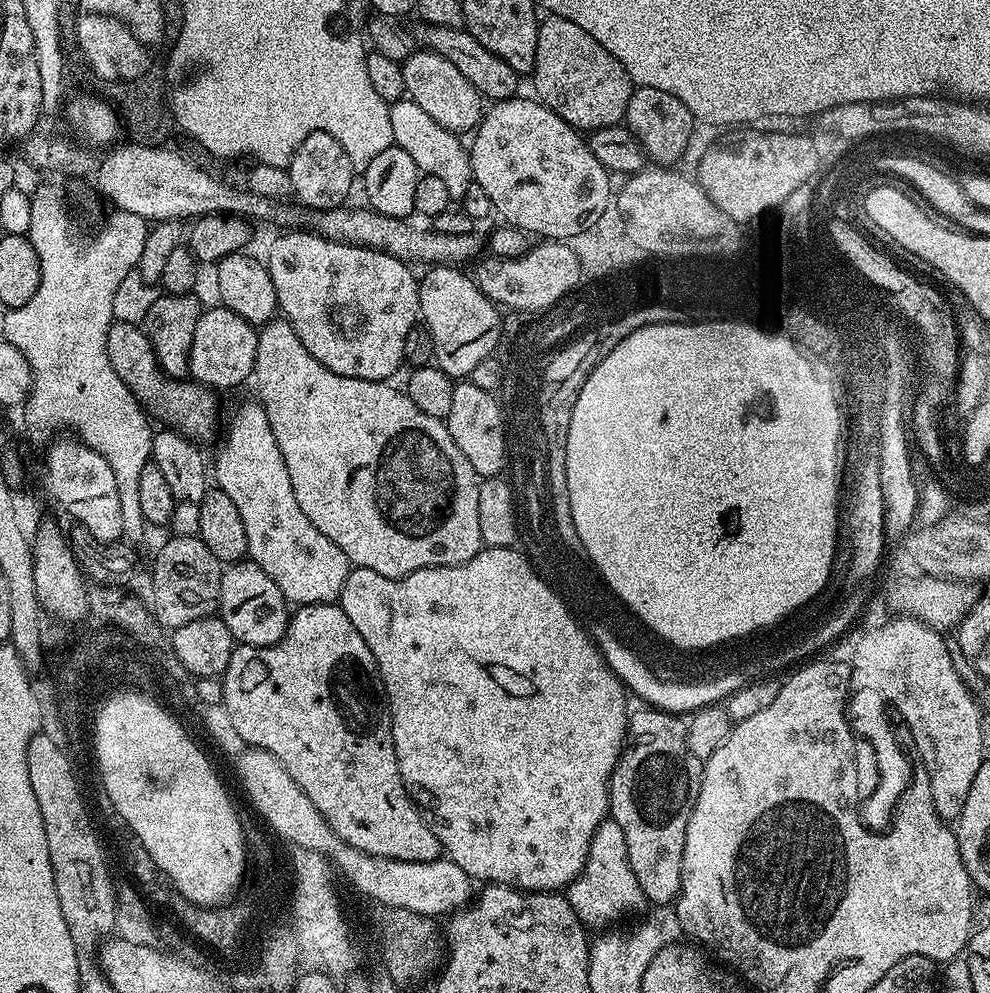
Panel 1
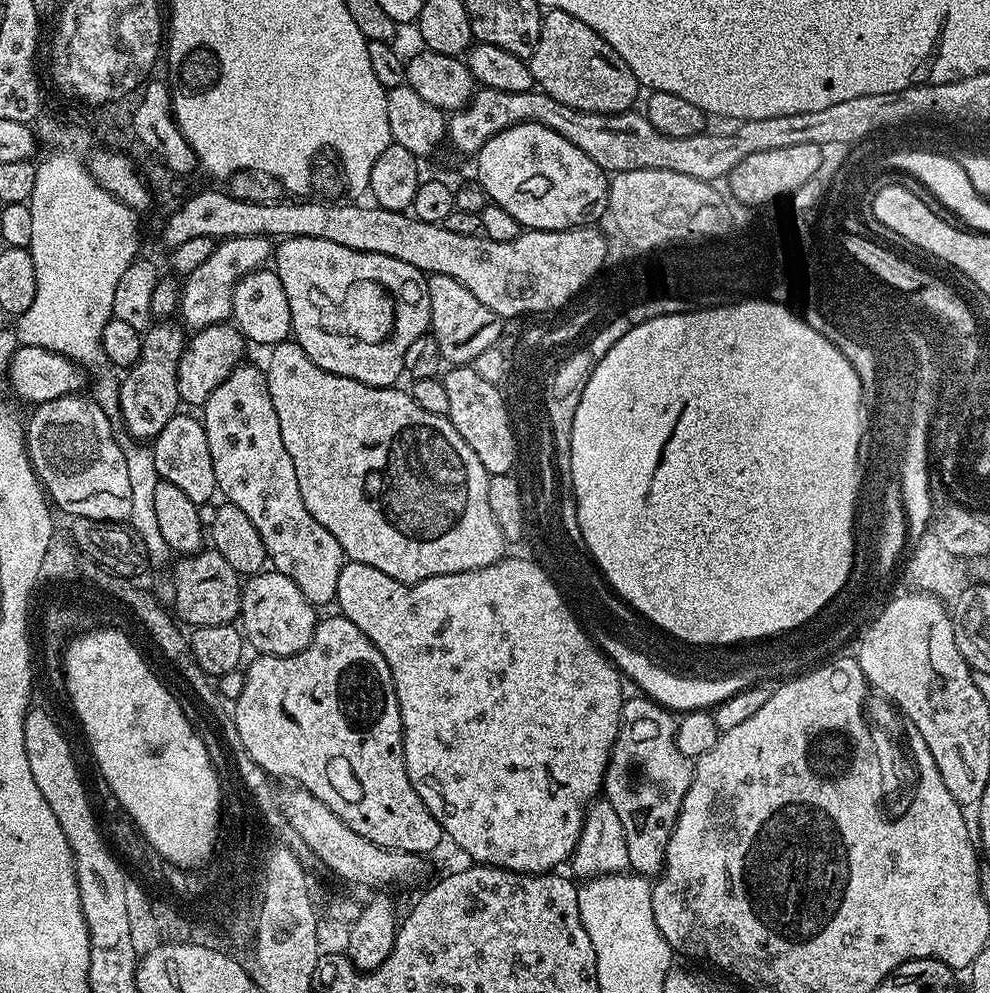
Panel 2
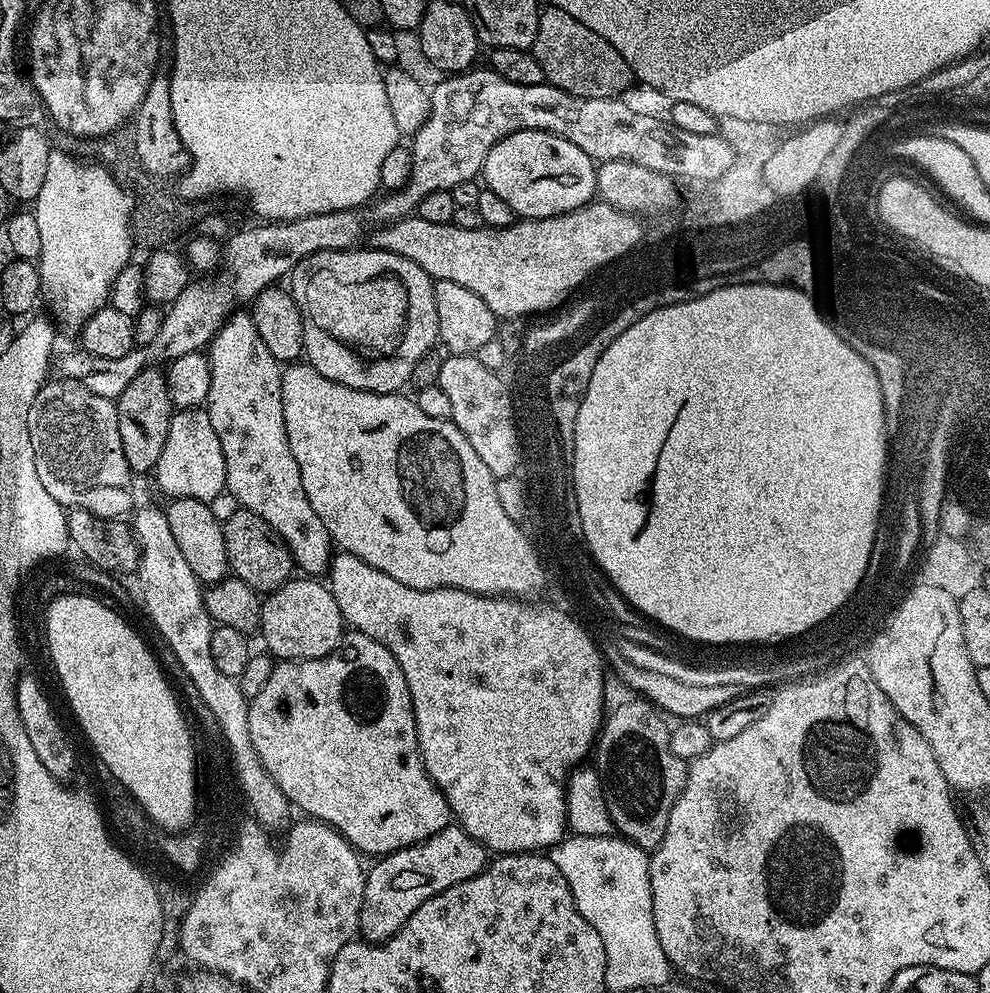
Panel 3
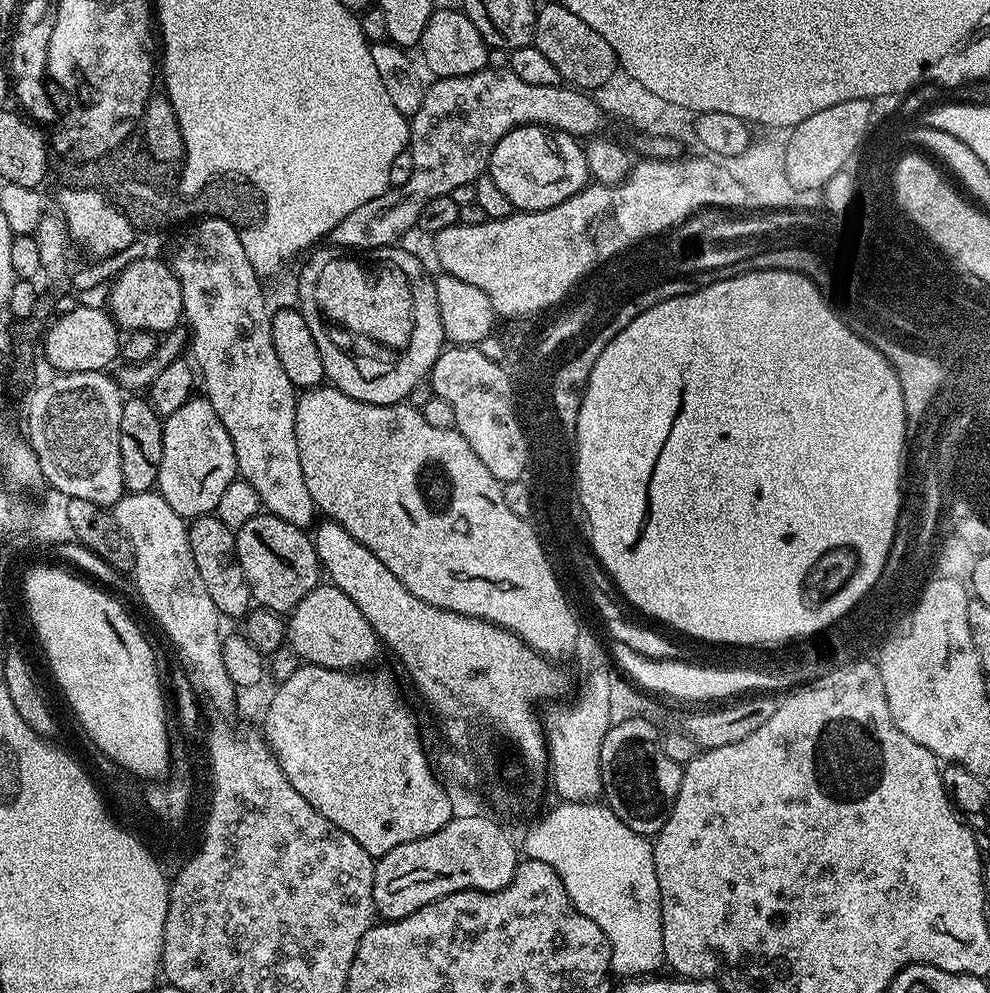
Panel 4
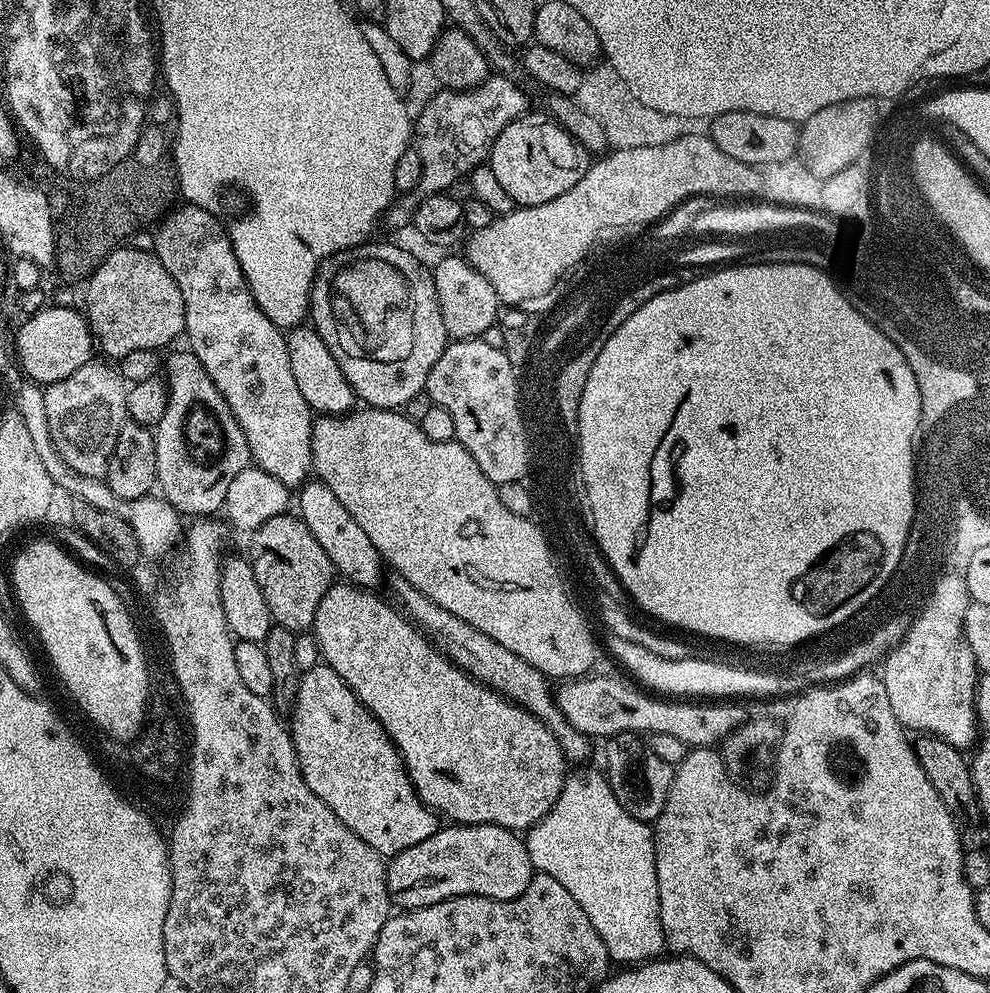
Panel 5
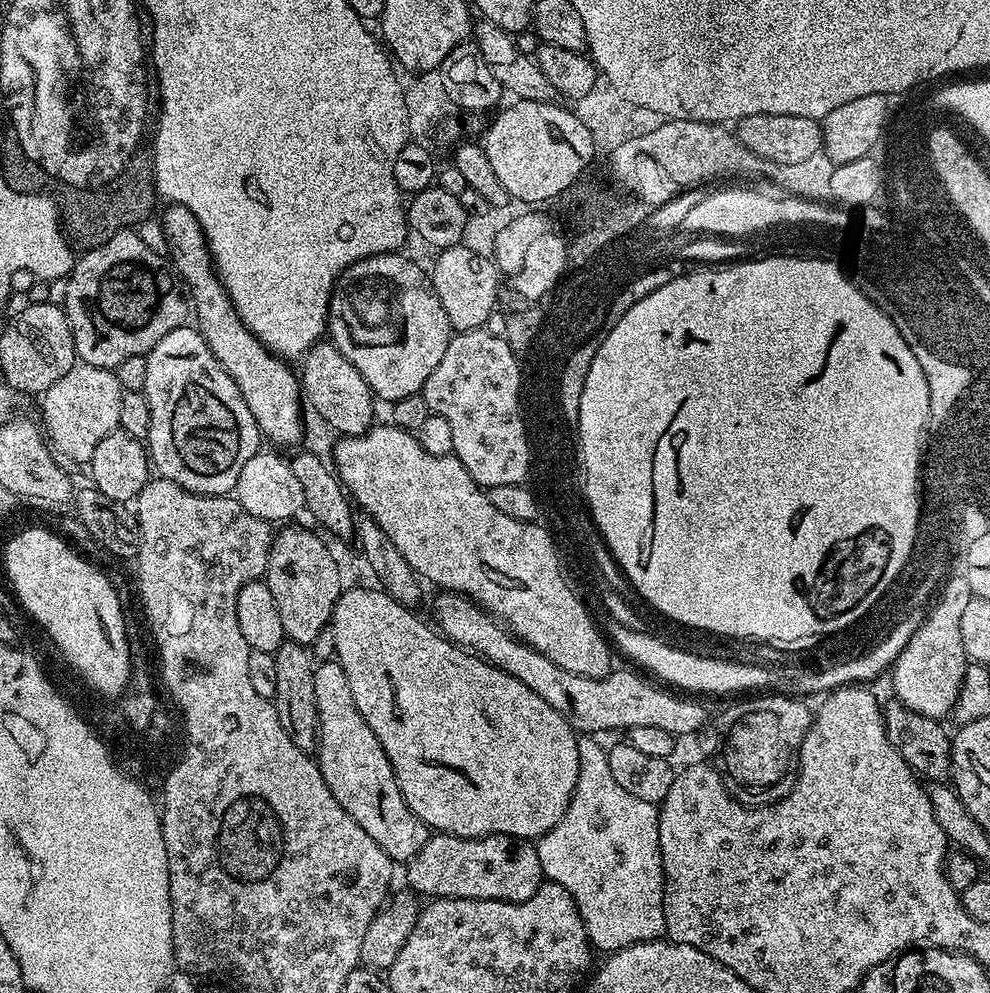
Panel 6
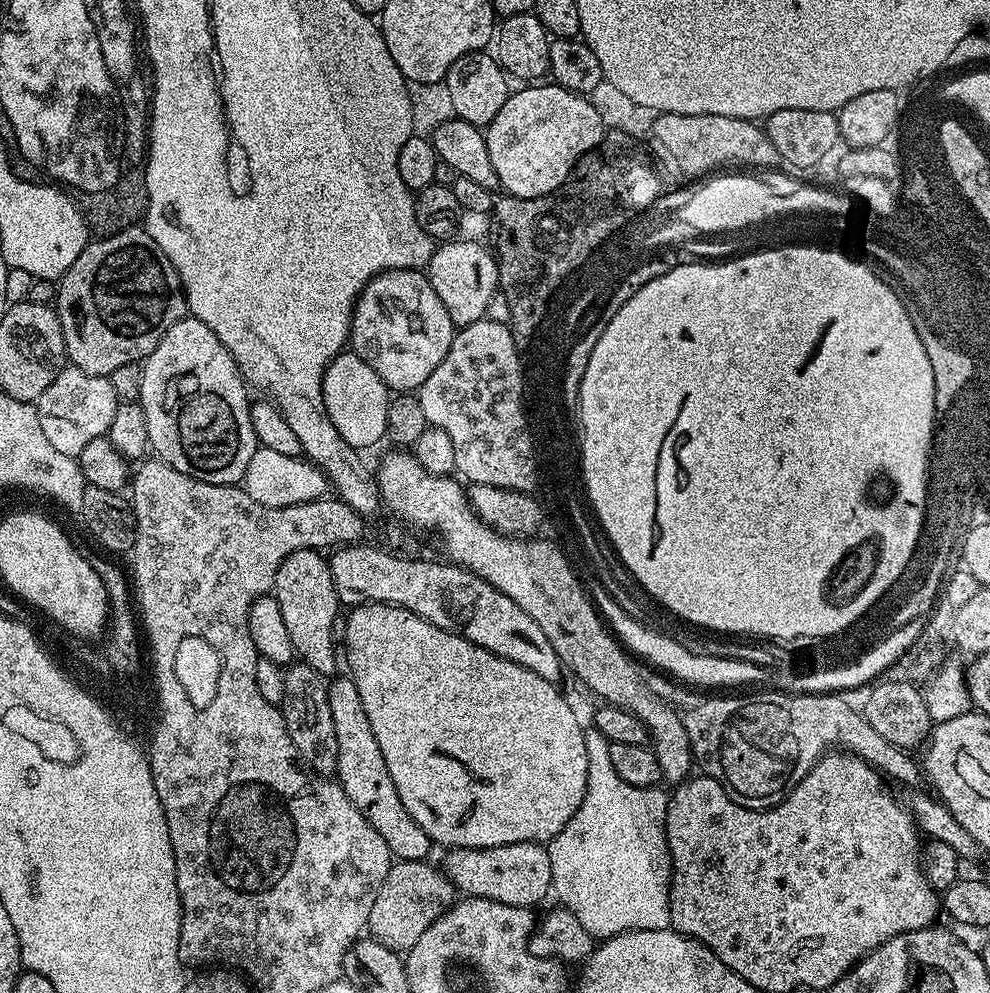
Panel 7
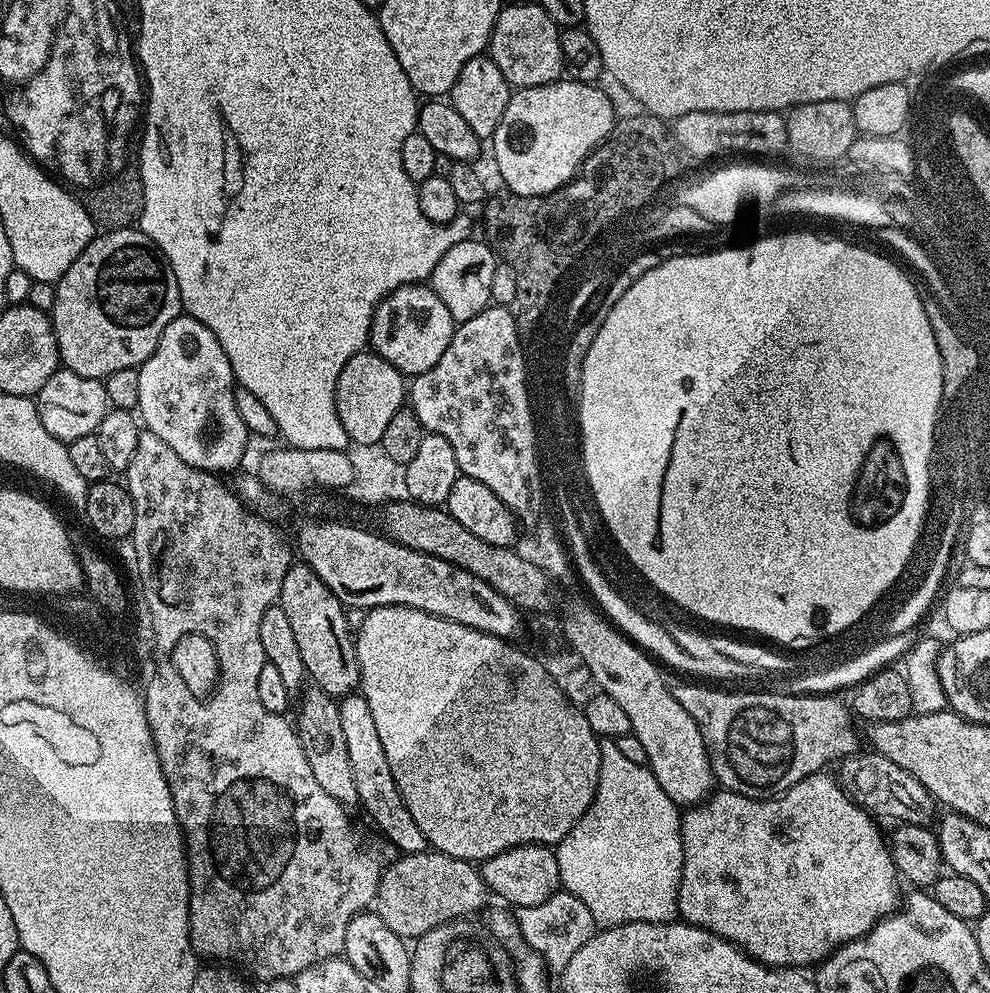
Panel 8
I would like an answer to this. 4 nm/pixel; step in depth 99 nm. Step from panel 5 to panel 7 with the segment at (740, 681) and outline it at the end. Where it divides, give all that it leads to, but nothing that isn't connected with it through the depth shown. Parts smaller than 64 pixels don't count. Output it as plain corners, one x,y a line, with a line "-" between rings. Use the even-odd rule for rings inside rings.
604,587
596,588
596,596
594,592
594,603
603,619
606,621
607,627
611,629
617,640
633,657
641,656
644,660
649,660
656,668
661,668
664,672
669,672
672,676
677,676
680,680
692,684
688,686
700,686
696,684
705,684
705,689
720,690
723,684
732,684
735,680
744,680
750,672
749,665
740,663
737,660
702,660
694,656
684,642
676,641
674,637
667,636
664,632
655,632
652,628
644,625
643,619
635,617
622,610
622,606
615,601
610,593

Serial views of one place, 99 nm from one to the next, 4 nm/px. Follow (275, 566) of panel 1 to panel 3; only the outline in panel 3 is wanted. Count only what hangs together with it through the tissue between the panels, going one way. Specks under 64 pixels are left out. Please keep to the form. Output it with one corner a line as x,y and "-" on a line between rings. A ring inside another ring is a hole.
233,311
225,323
217,330
217,334
213,337
211,344
206,348
208,357
208,365
212,368
210,374
210,394
206,411
213,424
214,430
218,434
218,442
222,442
222,458
226,458
226,490
230,494
234,494
237,505
246,510
250,510
254,514
258,514
258,518
262,518
262,522
266,522
270,527
284,539
284,545
290,550
295,567
300,568
301,573
307,574
312,578
320,578
327,573
330,567
330,561
334,555
334,545
332,536
326,530
326,526
322,526
322,518
318,518
318,514
314,514
314,506
310,506
310,498
306,498
306,490
302,490
302,474
298,474
298,462
294,462
294,454
290,450
290,442
286,438
286,422
282,418
282,371
281,361
274,358
274,354
270,354
270,350
266,350
266,342
262,342
262,338
258,334
258,326
254,326
254,318
247,311

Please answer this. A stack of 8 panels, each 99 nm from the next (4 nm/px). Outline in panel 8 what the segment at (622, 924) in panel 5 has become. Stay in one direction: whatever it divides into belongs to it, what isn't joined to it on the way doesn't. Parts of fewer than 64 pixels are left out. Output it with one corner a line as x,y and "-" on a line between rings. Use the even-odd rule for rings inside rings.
615,739
600,741
600,773
594,802
578,818
578,822
555,845
560,883
563,891
576,895
586,904
593,920
601,929
613,928
630,922
666,924
678,916
676,900
680,897
684,847
682,846
681,809
658,786
658,778
647,764
630,762
618,751

